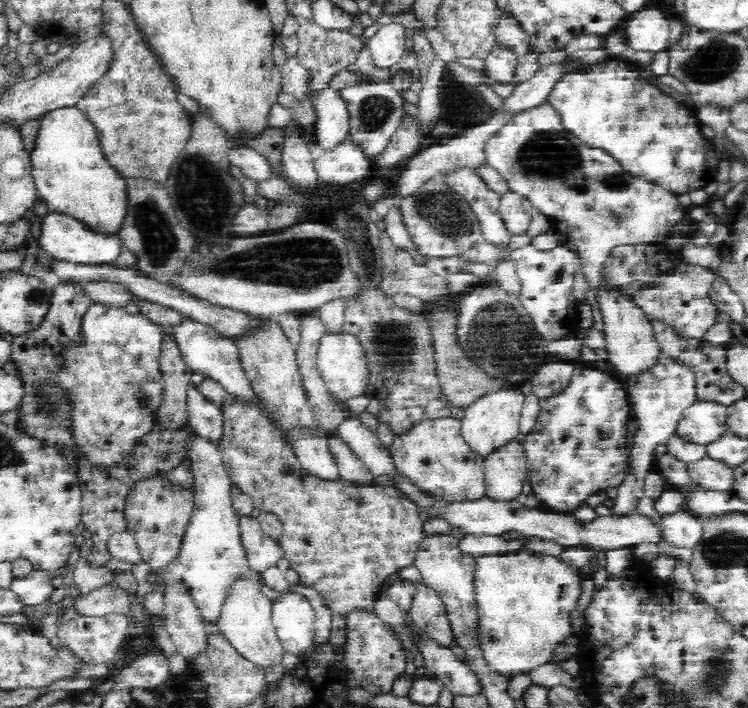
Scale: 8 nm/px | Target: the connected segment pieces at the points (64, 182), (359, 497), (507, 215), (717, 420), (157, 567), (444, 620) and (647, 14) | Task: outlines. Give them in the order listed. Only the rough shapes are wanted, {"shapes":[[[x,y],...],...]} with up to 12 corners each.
{"shapes":[[[75,106],[40,117],[29,157],[48,213],[119,230],[127,184]],[[225,390],[229,479],[283,522],[300,584],[340,644],[414,564],[418,508],[394,487],[302,468],[256,394]],[[509,190],[499,213],[510,236],[528,232],[532,201]],[[699,400],[675,435],[708,447],[728,432],[727,405]],[[168,472],[136,480],[123,508],[140,561],[178,558],[195,488]],[[422,582],[408,616],[440,646],[453,634],[443,602]],[[642,9],[623,20],[634,50],[668,50],[670,18]]]}

